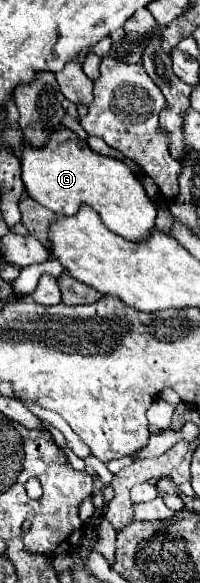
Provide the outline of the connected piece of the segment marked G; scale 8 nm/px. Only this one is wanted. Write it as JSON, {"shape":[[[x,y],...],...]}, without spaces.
{"shape":[[[63,126],[41,148],[23,142],[21,170],[27,194],[55,214],[73,216],[81,204],[89,204],[111,232],[135,242],[147,238],[155,228],[157,208],[135,174],[121,160],[93,152],[85,140]]]}

